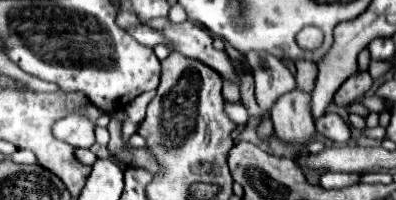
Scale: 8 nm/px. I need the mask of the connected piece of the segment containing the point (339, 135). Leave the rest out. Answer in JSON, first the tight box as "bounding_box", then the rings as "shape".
{"bounding_box":[315,112,351,142],"shape":[[[337,112],[323,114],[323,118],[317,118],[315,124],[317,124],[317,132],[323,138],[329,138],[329,140],[335,140],[335,142],[347,142],[351,138],[349,124]]]}

